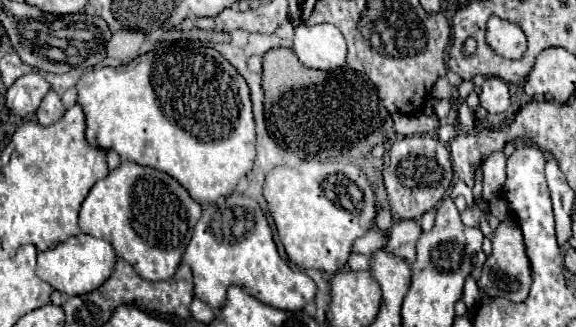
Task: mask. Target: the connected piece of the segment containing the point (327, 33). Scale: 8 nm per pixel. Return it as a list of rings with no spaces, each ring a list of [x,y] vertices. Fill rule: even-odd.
[[[330,23],[298,25],[294,31],[294,51],[302,65],[324,71],[340,69],[348,53],[344,35]]]

